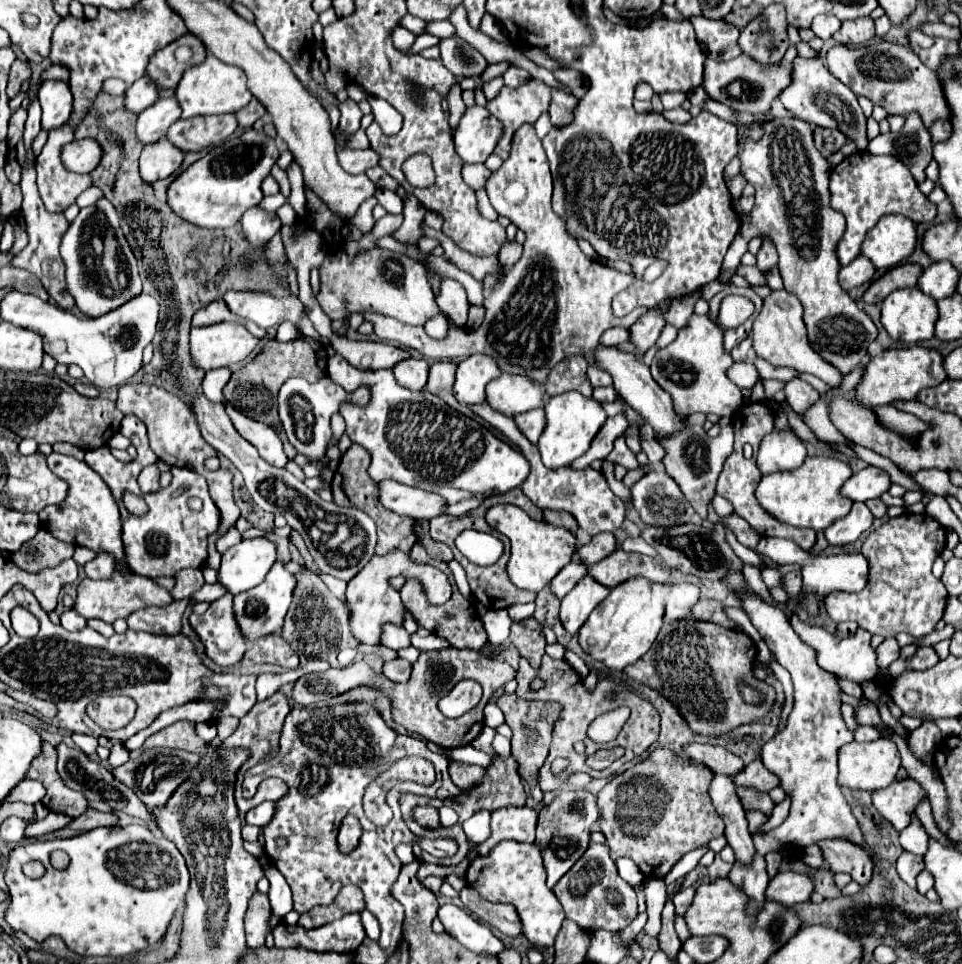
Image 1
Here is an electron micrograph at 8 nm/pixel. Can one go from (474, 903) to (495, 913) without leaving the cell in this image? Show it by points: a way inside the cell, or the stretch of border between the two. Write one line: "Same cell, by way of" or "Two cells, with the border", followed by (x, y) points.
Same cell, by way of (485, 906)

